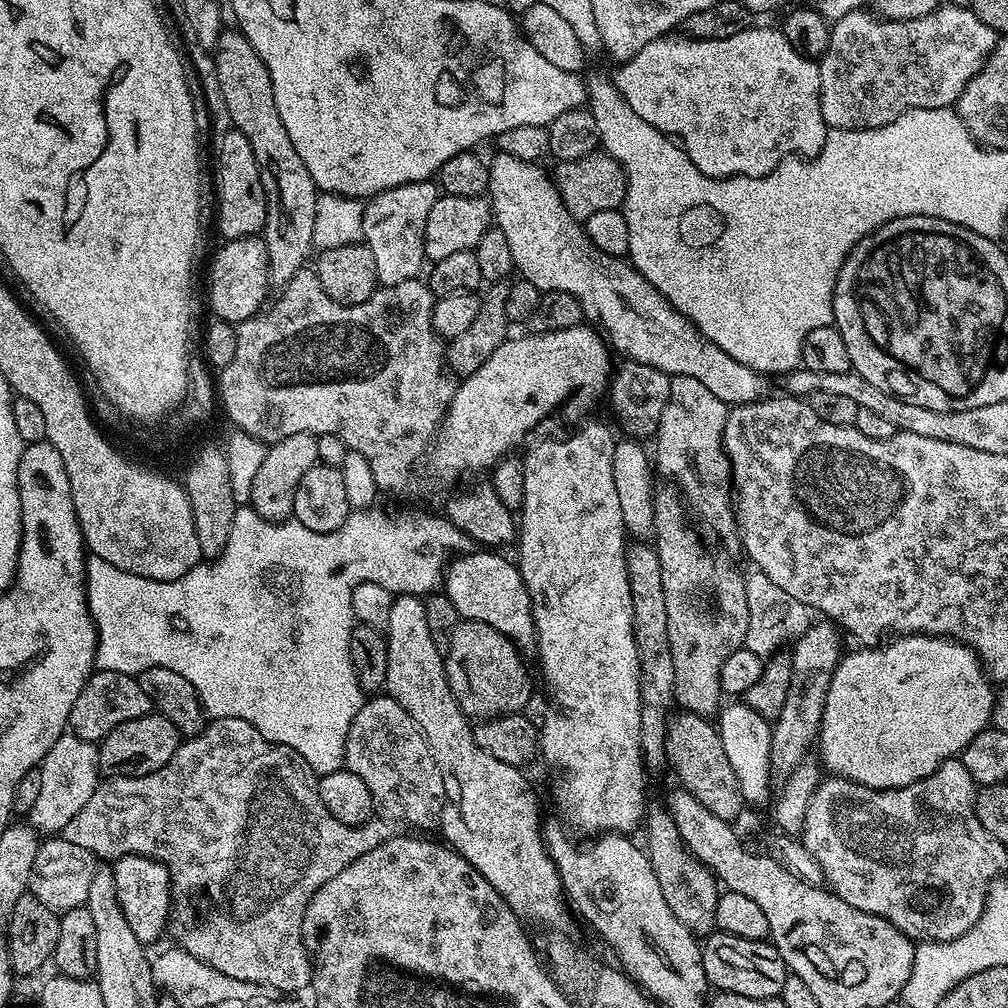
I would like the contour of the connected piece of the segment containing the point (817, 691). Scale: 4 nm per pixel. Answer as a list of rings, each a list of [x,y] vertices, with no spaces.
[[[820,618],[791,645],[790,690],[786,693],[782,714],[772,724],[772,771],[777,777],[787,778],[796,767],[805,763],[807,756],[804,755],[817,739],[826,694],[830,690],[836,665],[842,659],[840,636],[842,637],[841,629],[833,621]]]

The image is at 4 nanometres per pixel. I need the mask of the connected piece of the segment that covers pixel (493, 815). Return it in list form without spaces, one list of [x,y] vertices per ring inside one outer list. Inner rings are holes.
[[[400,594],[393,599],[386,639],[388,661],[384,688],[387,695],[396,699],[398,706],[402,706],[402,710],[406,710],[410,718],[414,718],[442,774],[445,802],[438,828],[439,831],[444,831],[443,839],[447,846],[466,858],[466,862],[470,862],[470,866],[474,866],[474,870],[478,870],[478,874],[482,874],[482,878],[486,878],[486,882],[490,882],[490,886],[498,890],[498,894],[516,911],[517,916],[525,921],[533,920],[536,924],[562,923],[566,897],[558,870],[544,845],[540,800],[521,769],[506,762],[498,762],[498,758],[486,754],[486,750],[482,750],[478,742],[474,742],[473,725],[450,690],[450,682],[444,669],[444,656],[430,634],[424,600],[421,597]]]

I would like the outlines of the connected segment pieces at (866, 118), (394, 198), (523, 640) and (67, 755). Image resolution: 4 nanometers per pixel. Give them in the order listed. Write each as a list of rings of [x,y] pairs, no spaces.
[[[937,6],[926,18],[885,20],[868,10],[846,14],[831,25],[830,46],[819,57],[820,105],[829,129],[866,130],[894,122],[906,110],[952,108],[970,78],[980,72],[994,50],[998,34],[975,16],[971,8]]]
[[[423,180],[380,192],[365,203],[362,240],[368,245],[370,254],[374,254],[374,266],[378,266],[378,281],[381,285],[415,280],[421,275],[426,264],[424,227],[426,218],[430,218],[430,206],[434,206],[437,195],[437,185],[432,180]]]
[[[473,550],[455,557],[446,569],[443,591],[454,602],[454,610],[458,610],[461,618],[494,626],[494,630],[513,640],[521,650],[535,649],[536,627],[526,582],[519,567],[500,554],[496,550]]]
[[[71,734],[62,735],[58,742],[54,742],[54,746],[50,746],[46,758],[38,767],[42,774],[42,791],[34,801],[30,823],[40,834],[63,833],[66,822],[70,822],[74,814],[78,814],[78,810],[82,810],[82,806],[90,802],[90,794],[94,794],[101,779],[97,745],[91,740],[83,740]]]

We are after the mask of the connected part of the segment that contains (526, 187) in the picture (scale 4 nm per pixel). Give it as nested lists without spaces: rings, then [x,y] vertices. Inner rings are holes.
[[[505,152],[491,157],[488,165],[488,192],[494,224],[502,230],[502,234],[506,234],[510,254],[514,254],[515,271],[523,279],[532,282],[541,294],[561,292],[578,298],[584,311],[584,320],[595,325],[617,353],[625,352],[623,355],[627,359],[654,366],[667,376],[698,378],[698,382],[702,382],[702,386],[706,386],[714,398],[729,406],[761,399],[765,395],[765,377],[750,366],[742,366],[742,362],[734,362],[734,358],[730,358],[722,346],[714,346],[714,342],[707,340],[698,326],[690,322],[690,318],[682,315],[657,288],[650,286],[648,279],[633,268],[627,259],[602,254],[602,250],[598,250],[598,246],[594,246],[594,242],[590,242],[584,233],[583,223],[575,220],[570,210],[566,210],[553,177],[549,173],[547,176],[540,167],[539,163],[519,160]]]

